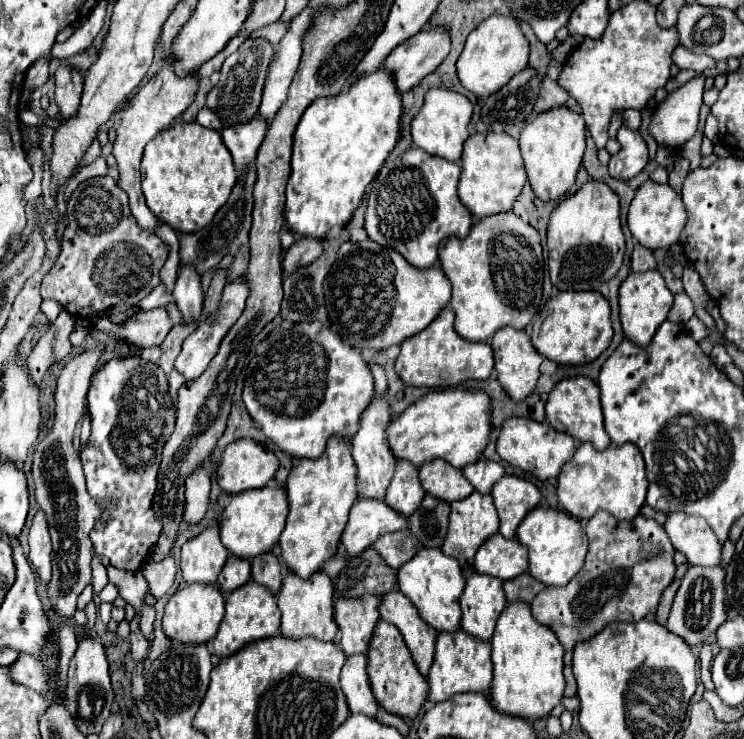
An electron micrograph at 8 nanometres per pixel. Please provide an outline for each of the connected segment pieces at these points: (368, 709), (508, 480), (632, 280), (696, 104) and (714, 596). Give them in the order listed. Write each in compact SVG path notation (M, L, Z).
M352 654L346 658L340 674L340 686L346 694L348 706L352 714L366 714L370 718L376 716L378 702L370 690L370 680L366 676L366 654Z
M506 474L492 488L492 498L500 516L500 534L512 538L524 514L538 506L540 492L530 480Z
M658 270L628 274L628 278L620 284L620 320L622 320L622 330L626 338L630 338L632 342L638 342L640 346L648 344L656 328L666 320L672 304L674 304L674 296L668 290Z
M696 76L678 90L670 92L666 100L658 104L650 122L650 134L658 144L670 146L678 152L680 146L696 134L704 82L706 76Z
M692 566L682 578L682 586L676 592L666 628L676 636L682 636L692 648L700 648L716 634L718 626L726 620L726 602L724 602L724 570L720 566Z

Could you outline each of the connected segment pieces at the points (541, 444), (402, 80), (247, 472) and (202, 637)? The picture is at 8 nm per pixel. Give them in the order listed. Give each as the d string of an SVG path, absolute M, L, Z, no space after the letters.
M508 418L502 424L496 452L508 464L522 468L524 472L530 472L538 480L550 480L550 478L556 478L560 474L560 468L568 460L572 460L572 456L576 452L576 442L566 432L558 432L548 424L540 424L540 422L530 420L530 418Z
M432 26L396 46L386 58L384 68L392 72L400 92L420 84L424 76L434 72L450 52L450 36L444 26Z
M250 438L226 446L218 466L218 484L228 494L264 488L278 470L278 458Z
M186 584L184 588L176 590L164 608L162 628L168 638L180 642L194 642L202 644L208 642L214 634L224 616L224 596L218 586L214 584Z

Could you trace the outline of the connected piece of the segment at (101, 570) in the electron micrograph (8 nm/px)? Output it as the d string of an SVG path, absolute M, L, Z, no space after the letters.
M92 558L92 588L94 588L94 594L98 594L106 584L108 584L106 568L100 564L98 558Z

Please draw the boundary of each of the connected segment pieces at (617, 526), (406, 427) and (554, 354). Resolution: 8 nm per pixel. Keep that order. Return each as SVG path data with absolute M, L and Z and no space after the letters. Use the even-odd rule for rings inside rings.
M598 512L586 524L590 550L582 570L562 588L544 588L534 598L534 616L558 636L566 650L576 642L592 638L608 622L638 622L648 614L656 614L658 600L676 576L674 548L664 528L644 516L620 522L606 512ZM608 586L616 586L618 596L606 594Z
M442 390L428 392L418 402L408 406L398 418L394 418L388 426L388 444L396 458L410 460L416 466L432 458L442 458L450 462L454 468L464 468L484 454L488 446L492 430L492 404L490 396L482 390L466 392L466 390Z
M560 292L546 302L532 324L534 348L558 364L578 366L596 360L612 342L610 304L600 292Z

